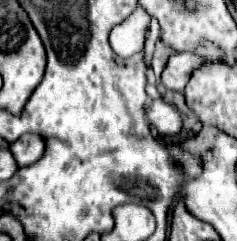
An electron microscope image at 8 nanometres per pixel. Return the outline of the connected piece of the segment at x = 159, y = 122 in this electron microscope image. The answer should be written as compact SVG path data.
M162 98L154 100L152 106L146 110L148 120L158 128L158 134L172 136L184 128L184 116L178 112L174 104L164 102Z

